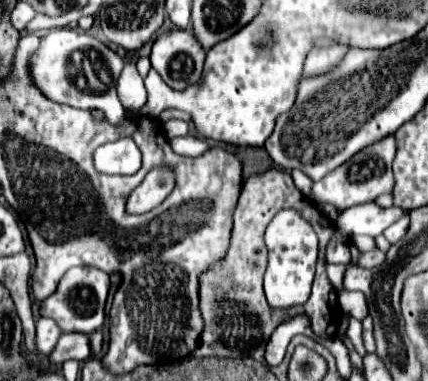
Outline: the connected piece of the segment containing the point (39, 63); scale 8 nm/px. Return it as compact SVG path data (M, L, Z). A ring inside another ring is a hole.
M58 28L58 30L50 30L46 36L40 38L40 46L38 46L38 52L34 52L34 56L30 58L30 74L32 74L32 82L34 86L40 88L42 94L46 94L48 100L54 100L58 104L68 104L68 106L74 106L74 108L82 108L82 110L92 110L92 108L100 108L106 119L110 124L122 124L124 120L124 108L116 96L116 78L118 74L122 72L124 68L124 60L112 52L108 46L104 46L100 40L94 40L90 38L88 34L84 32L78 32L78 30L72 30L72 28ZM82 48L94 48L100 52L106 68L108 68L108 74L110 74L110 86L102 92L96 92L96 94L88 94L84 90L78 90L74 84L72 84L72 78L70 78L70 72L68 72L68 64L70 64L70 54L74 50L82 50Z

